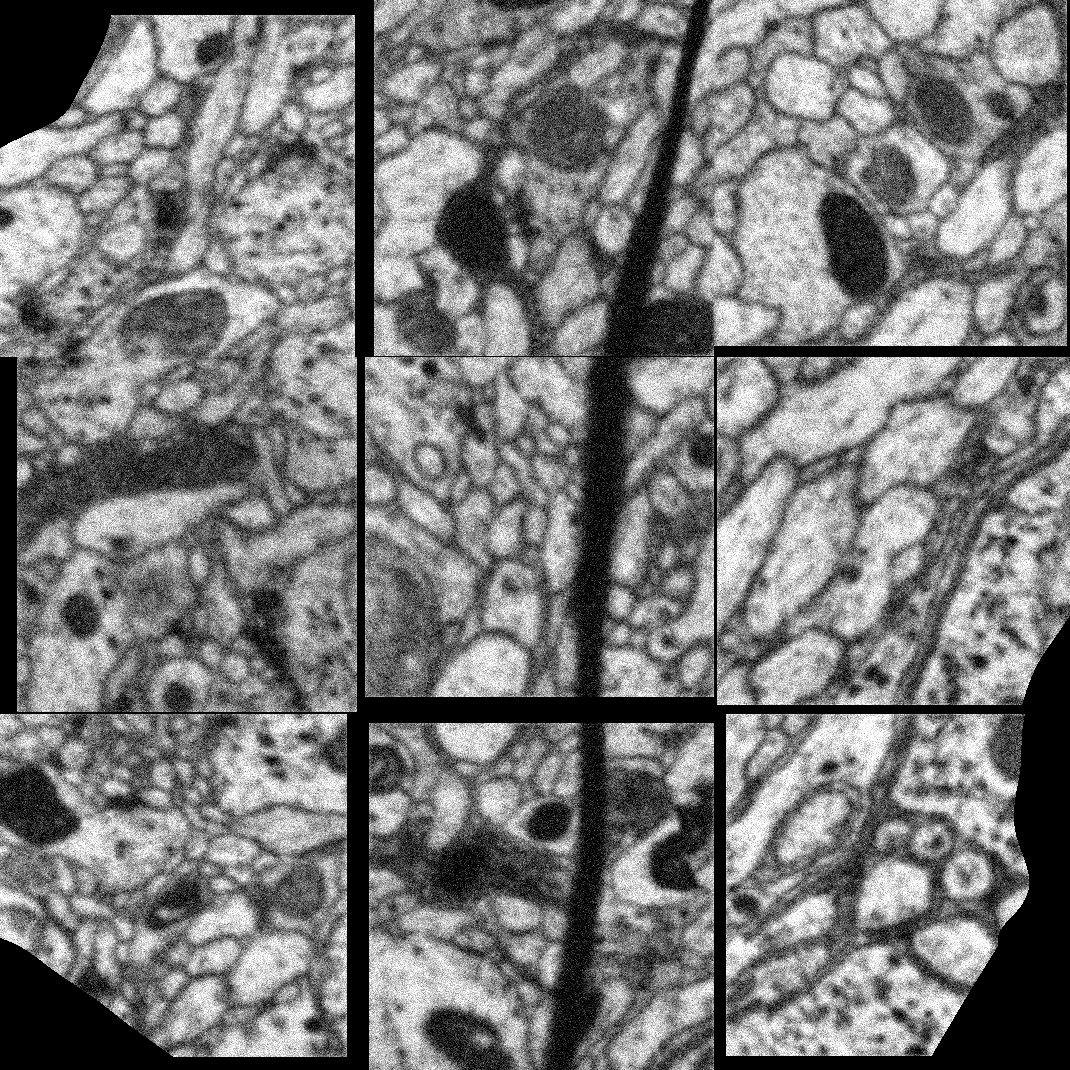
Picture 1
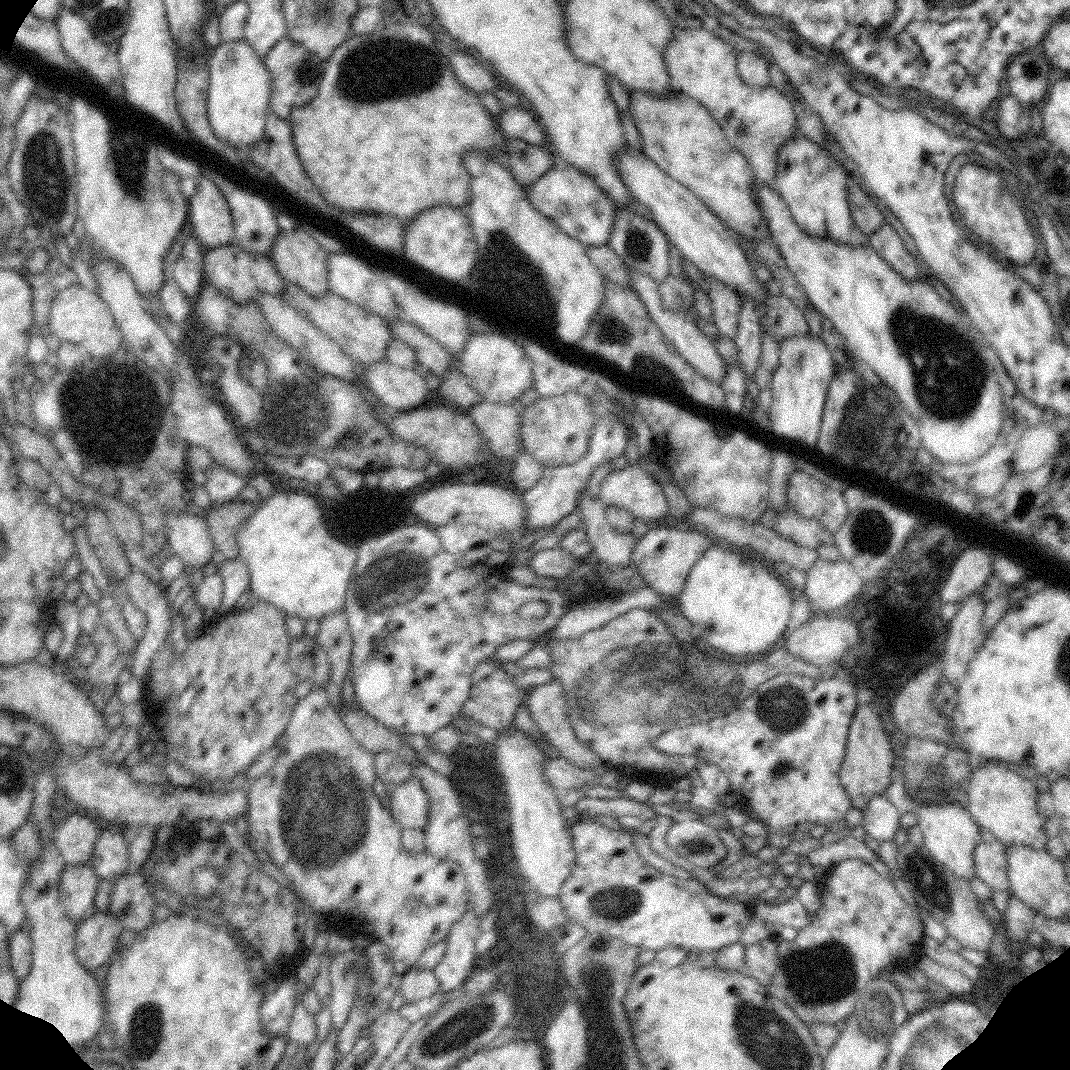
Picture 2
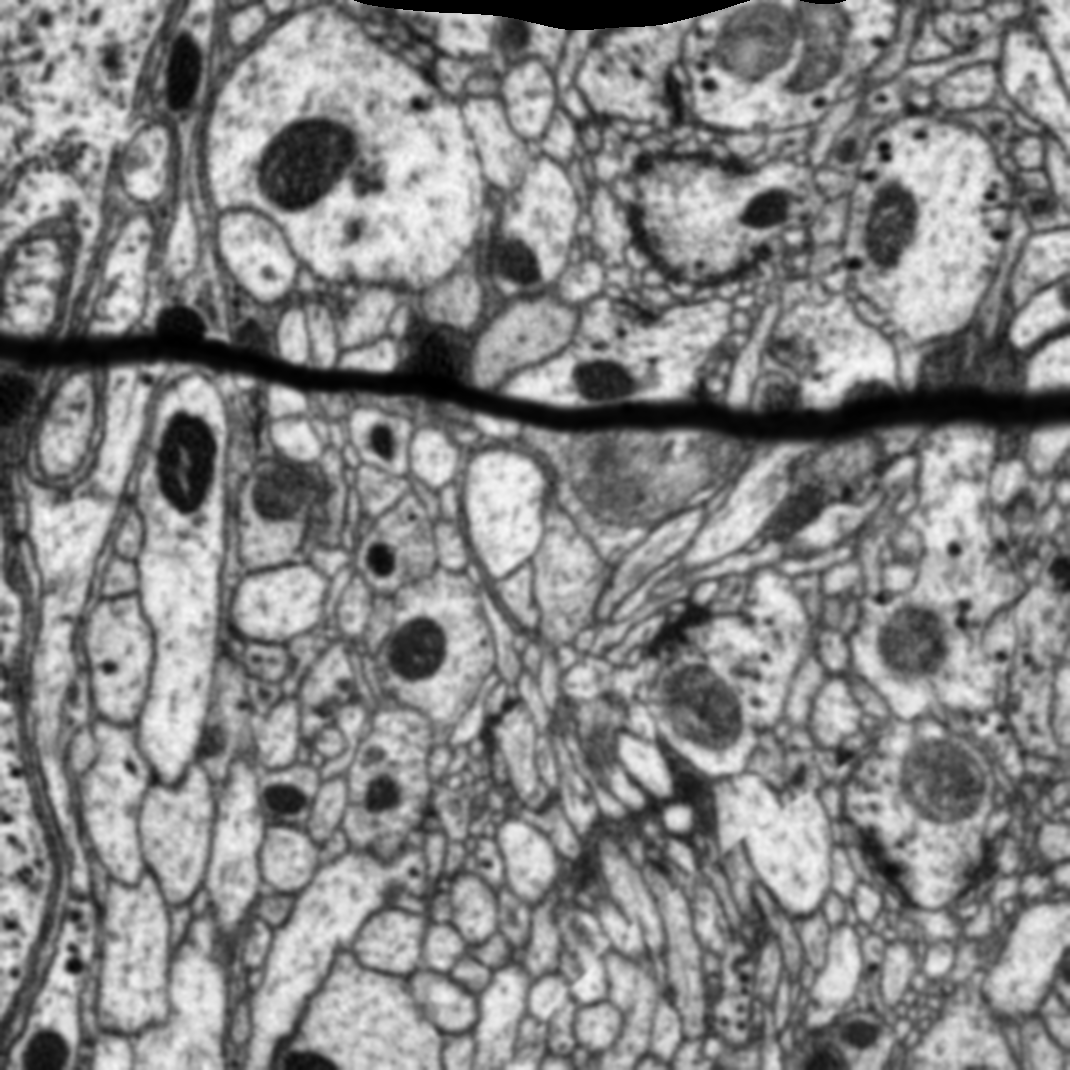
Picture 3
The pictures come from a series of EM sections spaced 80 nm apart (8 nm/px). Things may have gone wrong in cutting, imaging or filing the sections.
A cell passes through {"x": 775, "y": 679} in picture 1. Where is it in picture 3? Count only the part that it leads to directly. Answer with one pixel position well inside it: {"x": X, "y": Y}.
{"x": 120, "y": 646}

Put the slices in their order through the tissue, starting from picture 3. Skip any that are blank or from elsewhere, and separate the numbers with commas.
3, 2, 1

